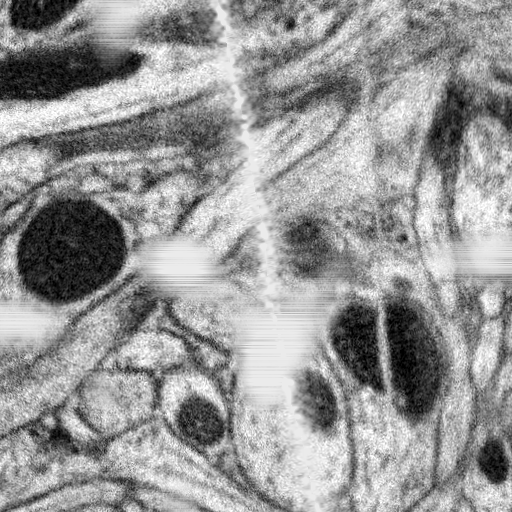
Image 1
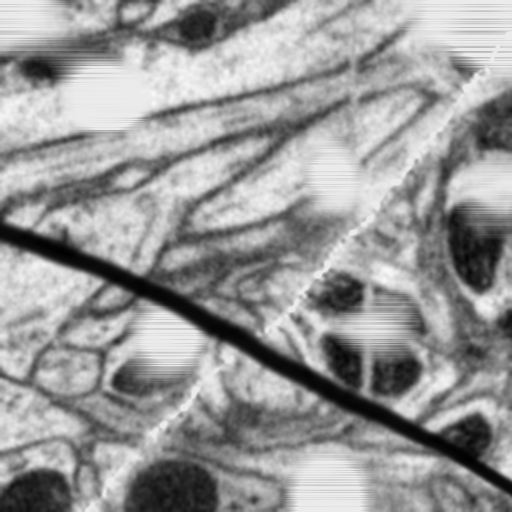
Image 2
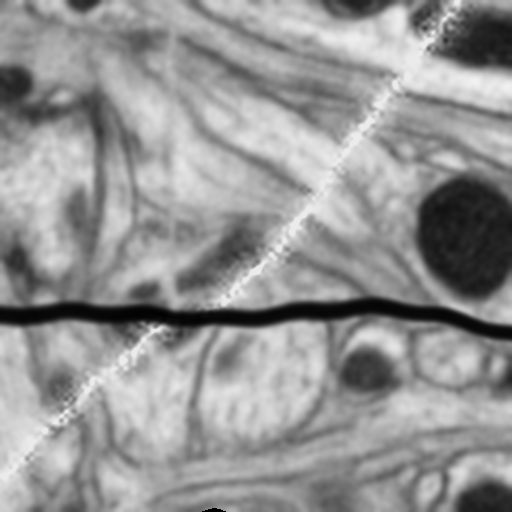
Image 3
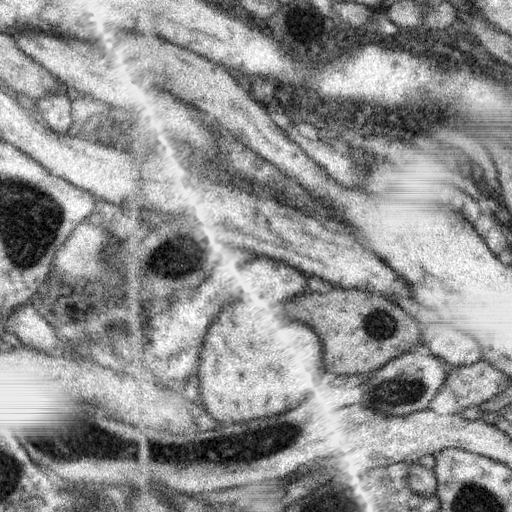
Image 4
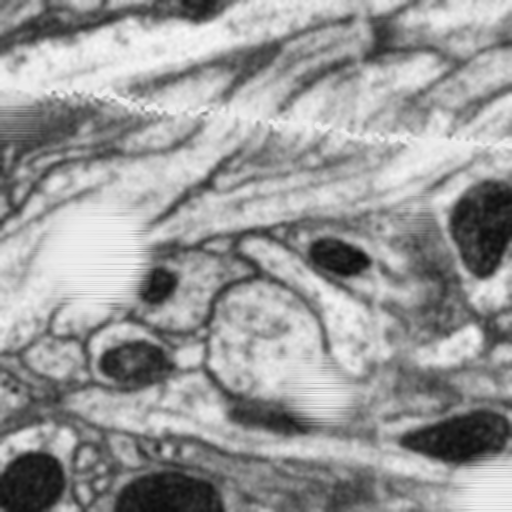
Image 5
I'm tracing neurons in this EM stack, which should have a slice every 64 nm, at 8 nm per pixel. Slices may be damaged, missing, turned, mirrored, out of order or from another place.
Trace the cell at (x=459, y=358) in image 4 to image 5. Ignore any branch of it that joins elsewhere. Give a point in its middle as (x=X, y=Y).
(x=84, y=315)

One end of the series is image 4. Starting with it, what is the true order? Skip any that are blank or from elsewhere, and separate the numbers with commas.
4, 5, 2, 3, 1

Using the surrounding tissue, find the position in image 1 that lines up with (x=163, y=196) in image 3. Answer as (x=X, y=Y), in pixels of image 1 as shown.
(x=383, y=190)

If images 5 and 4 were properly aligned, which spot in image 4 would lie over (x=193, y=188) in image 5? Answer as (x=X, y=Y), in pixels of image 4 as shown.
(x=329, y=220)

